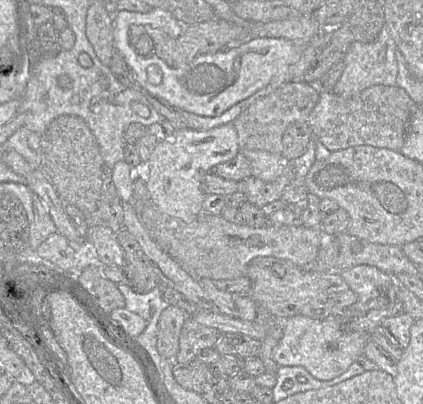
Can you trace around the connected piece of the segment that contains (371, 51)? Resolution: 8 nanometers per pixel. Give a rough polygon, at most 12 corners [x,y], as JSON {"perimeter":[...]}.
{"perimeter":[[384,25],[354,42],[332,92],[395,86],[398,48]]}

